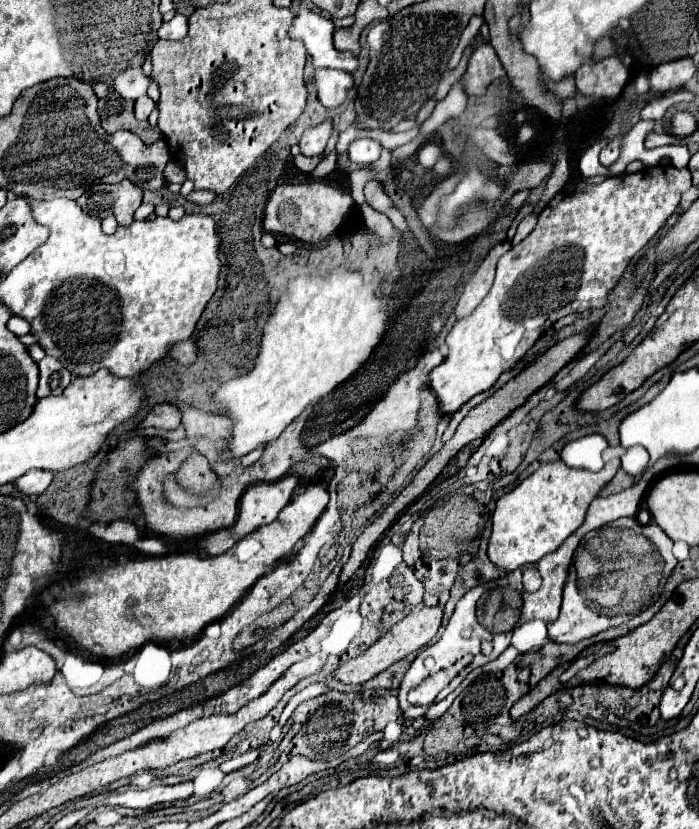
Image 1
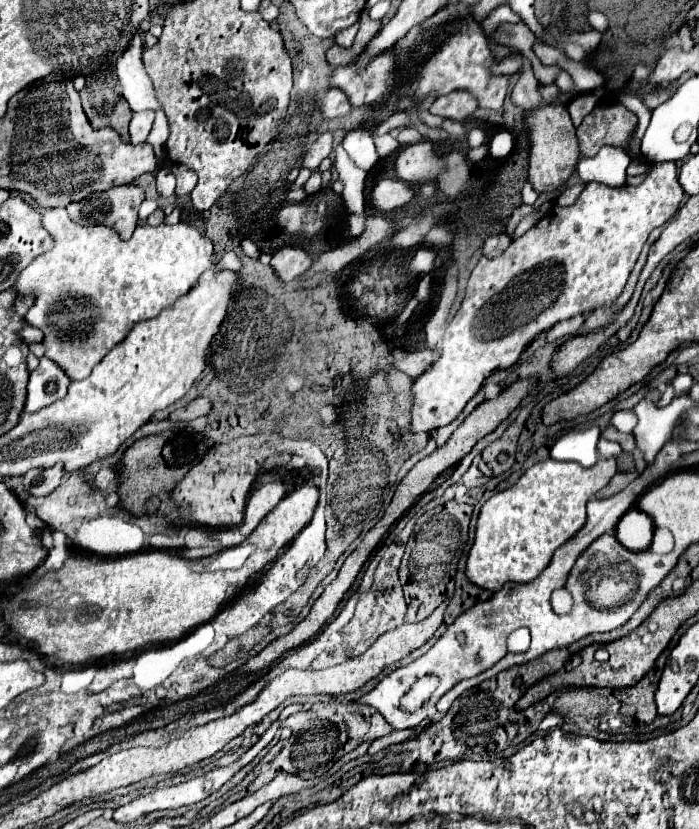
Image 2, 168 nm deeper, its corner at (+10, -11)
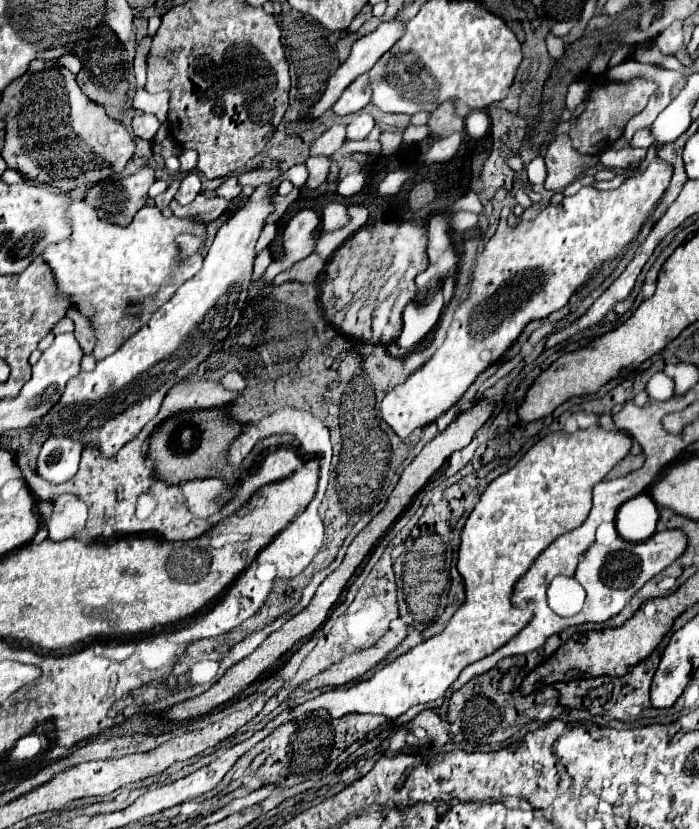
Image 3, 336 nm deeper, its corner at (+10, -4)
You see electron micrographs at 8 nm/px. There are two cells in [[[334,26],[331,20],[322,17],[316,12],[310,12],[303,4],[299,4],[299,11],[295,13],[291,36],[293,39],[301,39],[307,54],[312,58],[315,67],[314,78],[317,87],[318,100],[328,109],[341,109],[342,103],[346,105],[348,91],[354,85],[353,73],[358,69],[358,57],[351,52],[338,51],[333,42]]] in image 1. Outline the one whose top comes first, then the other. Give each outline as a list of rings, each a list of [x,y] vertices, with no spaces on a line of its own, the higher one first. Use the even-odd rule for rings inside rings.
[[[300,3],[290,34],[293,39],[303,41],[315,69],[339,69],[349,74],[356,73],[357,55],[338,51],[334,47],[333,30],[331,20],[316,12],[310,12]]]
[[[315,69],[314,78],[318,100],[324,107],[340,110],[342,103],[346,105],[346,96],[354,85],[352,74],[339,69]]]

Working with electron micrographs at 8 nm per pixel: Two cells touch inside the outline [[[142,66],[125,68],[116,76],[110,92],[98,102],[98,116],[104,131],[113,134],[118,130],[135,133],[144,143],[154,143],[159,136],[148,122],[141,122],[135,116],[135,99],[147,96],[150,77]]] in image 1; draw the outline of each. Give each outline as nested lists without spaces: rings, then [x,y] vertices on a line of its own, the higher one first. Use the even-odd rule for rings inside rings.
[[[142,66],[125,68],[125,71],[121,71],[116,76],[111,87],[119,92],[119,95],[124,99],[135,100],[139,97],[147,96],[151,78],[142,69]]]
[[[110,87],[110,92],[98,102],[98,116],[104,131],[113,134],[118,130],[135,133],[144,143],[154,143],[159,136],[148,122],[141,122],[135,116],[135,100],[124,99],[119,92]]]

